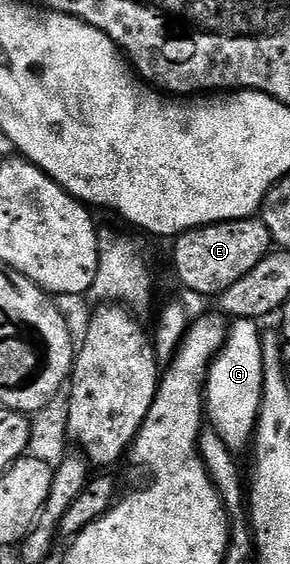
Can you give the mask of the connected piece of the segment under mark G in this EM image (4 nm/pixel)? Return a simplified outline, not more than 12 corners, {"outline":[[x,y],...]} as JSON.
{"outline":[[231,323],[204,383],[206,418],[247,451],[264,395],[262,330]]}

